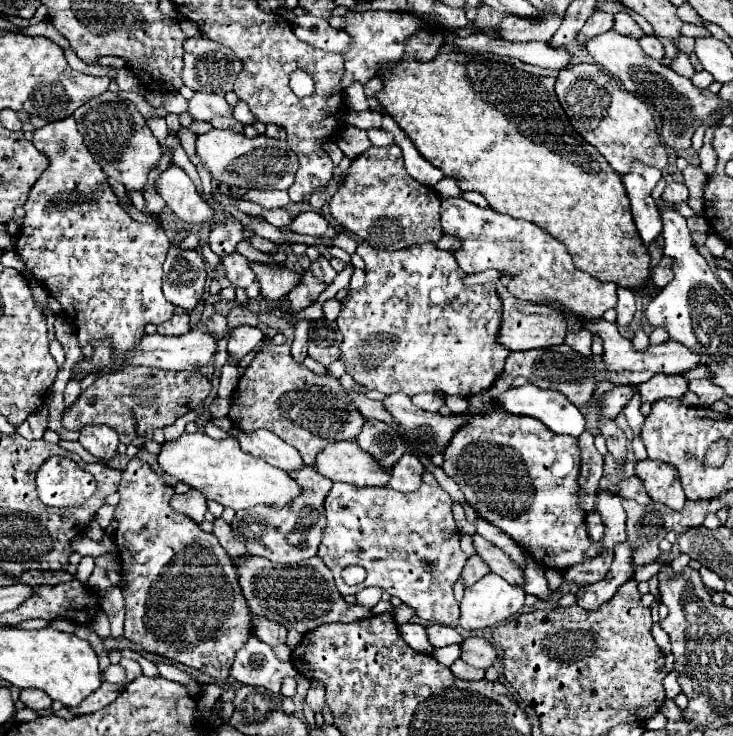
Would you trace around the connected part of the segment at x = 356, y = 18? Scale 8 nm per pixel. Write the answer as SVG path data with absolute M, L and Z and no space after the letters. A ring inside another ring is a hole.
M350 11L344 15L346 23L340 27L346 31L352 41L344 49L344 77L340 81L340 89L346 91L354 81L366 83L368 79L376 77L382 65L392 65L402 59L404 55L404 41L414 35L420 27L424 27L424 21L412 13L402 13L402 11Z

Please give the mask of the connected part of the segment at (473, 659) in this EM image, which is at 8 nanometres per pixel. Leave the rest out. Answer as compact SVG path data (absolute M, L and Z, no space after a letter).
M468 637L462 643L462 659L472 665L472 667L482 667L488 669L494 665L494 661L498 659L498 651L496 647L480 637Z

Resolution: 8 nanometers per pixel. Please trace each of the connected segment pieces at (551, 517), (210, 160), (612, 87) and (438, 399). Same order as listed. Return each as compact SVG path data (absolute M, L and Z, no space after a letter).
M492 403L488 415L476 415L476 419L470 419L456 431L452 443L444 451L442 469L460 485L466 501L476 513L508 533L536 563L552 569L568 569L600 553L598 543L590 541L586 535L584 511L578 507L580 451L576 437L556 435L532 417L504 415L504 411L498 409L498 403Z
M210 129L196 139L198 157L206 163L212 179L226 185L246 187L246 189L288 189L294 183L298 169L298 157L288 147L286 141L270 139L266 135L256 135L248 139L244 133L228 129Z
M580 63L568 69L562 69L556 79L558 101L568 115L572 127L596 147L610 167L620 175L626 175L632 167L632 161L642 161L646 165L664 169L668 163L666 145L660 141L658 119L646 101L634 93L628 93L618 87L618 83L606 75L598 65Z
M420 393L416 397L412 397L412 403L420 409L426 409L426 411L438 411L442 405L444 405L444 395L438 395L438 393Z

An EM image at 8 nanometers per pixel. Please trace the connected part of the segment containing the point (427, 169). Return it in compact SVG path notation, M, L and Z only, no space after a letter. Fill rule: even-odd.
M384 113L382 119L384 119L382 127L394 135L394 143L398 143L398 147L400 147L402 153L404 153L404 161L406 161L408 173L410 173L418 183L424 183L426 187L434 187L434 185L444 177L444 173L442 173L438 167L434 167L432 163L428 163L428 161L416 151L414 143L406 137L406 133L396 125L396 121L394 121L390 115Z

